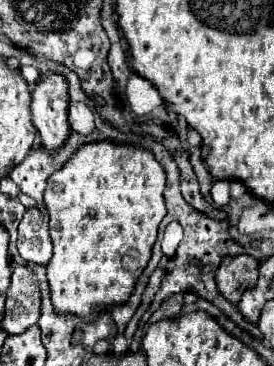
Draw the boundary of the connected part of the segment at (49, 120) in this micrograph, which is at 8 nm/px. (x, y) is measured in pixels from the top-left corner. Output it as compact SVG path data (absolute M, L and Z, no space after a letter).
M42 76L32 94L32 124L36 126L42 148L62 148L72 132L68 124L68 86L62 76Z

